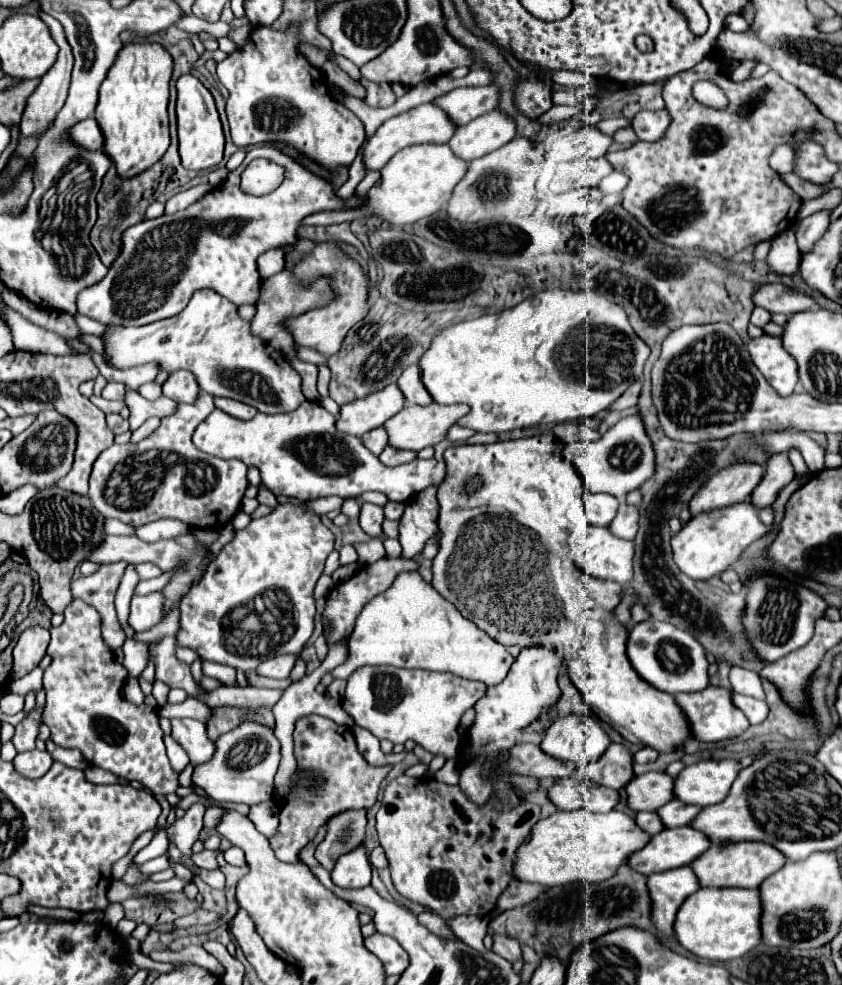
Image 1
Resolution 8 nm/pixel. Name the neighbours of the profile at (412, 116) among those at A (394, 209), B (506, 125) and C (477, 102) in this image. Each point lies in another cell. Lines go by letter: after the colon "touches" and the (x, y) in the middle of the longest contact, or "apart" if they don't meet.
A: touches (411, 145)
B: touches (453, 135)
C: touches (445, 112)

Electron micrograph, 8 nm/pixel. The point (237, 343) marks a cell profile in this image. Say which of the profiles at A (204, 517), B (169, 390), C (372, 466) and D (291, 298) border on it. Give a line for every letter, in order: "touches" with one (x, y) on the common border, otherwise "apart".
A: touches (207, 392)
B: touches (192, 373)
C: touches (282, 412)
D: touches (282, 357)

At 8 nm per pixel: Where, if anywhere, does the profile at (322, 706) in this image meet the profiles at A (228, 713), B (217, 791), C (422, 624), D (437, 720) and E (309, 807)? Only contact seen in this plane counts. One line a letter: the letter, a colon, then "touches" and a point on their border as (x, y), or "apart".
A: touches (274, 718)
B: touches (279, 760)
C: touches (345, 659)
D: touches (347, 713)
E: touches (309, 715)

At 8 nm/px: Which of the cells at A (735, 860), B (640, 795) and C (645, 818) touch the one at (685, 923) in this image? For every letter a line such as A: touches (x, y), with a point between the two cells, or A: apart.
A: touches (730, 887)
B: apart
C: apart

